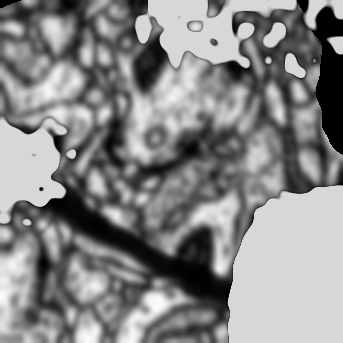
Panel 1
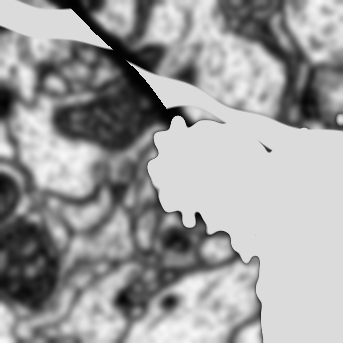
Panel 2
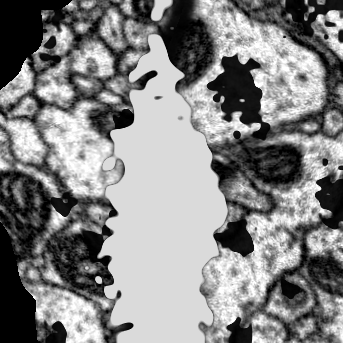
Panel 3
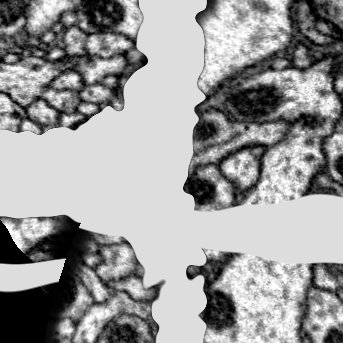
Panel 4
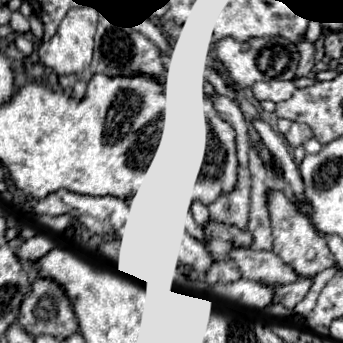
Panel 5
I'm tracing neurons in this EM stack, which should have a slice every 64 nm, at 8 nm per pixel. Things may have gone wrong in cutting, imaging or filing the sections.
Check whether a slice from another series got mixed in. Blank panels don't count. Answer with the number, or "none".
1

